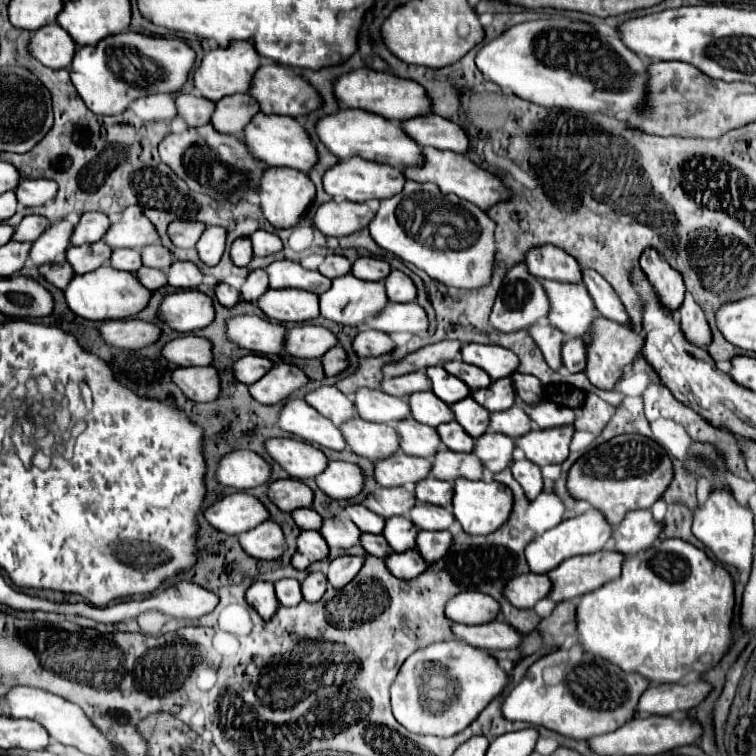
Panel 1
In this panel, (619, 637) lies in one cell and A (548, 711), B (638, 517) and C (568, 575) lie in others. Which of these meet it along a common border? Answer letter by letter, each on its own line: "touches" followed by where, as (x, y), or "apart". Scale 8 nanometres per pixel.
A: touches (614, 663)
B: touches (644, 550)
C: touches (605, 582)

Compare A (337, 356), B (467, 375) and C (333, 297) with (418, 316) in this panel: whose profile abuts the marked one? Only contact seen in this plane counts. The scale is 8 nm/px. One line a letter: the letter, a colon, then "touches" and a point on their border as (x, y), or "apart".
A: apart
B: apart
C: touches (376, 315)

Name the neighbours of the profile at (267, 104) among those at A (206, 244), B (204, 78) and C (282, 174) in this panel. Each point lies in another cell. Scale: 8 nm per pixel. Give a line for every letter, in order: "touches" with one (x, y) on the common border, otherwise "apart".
A: apart
B: touches (252, 78)
C: apart

